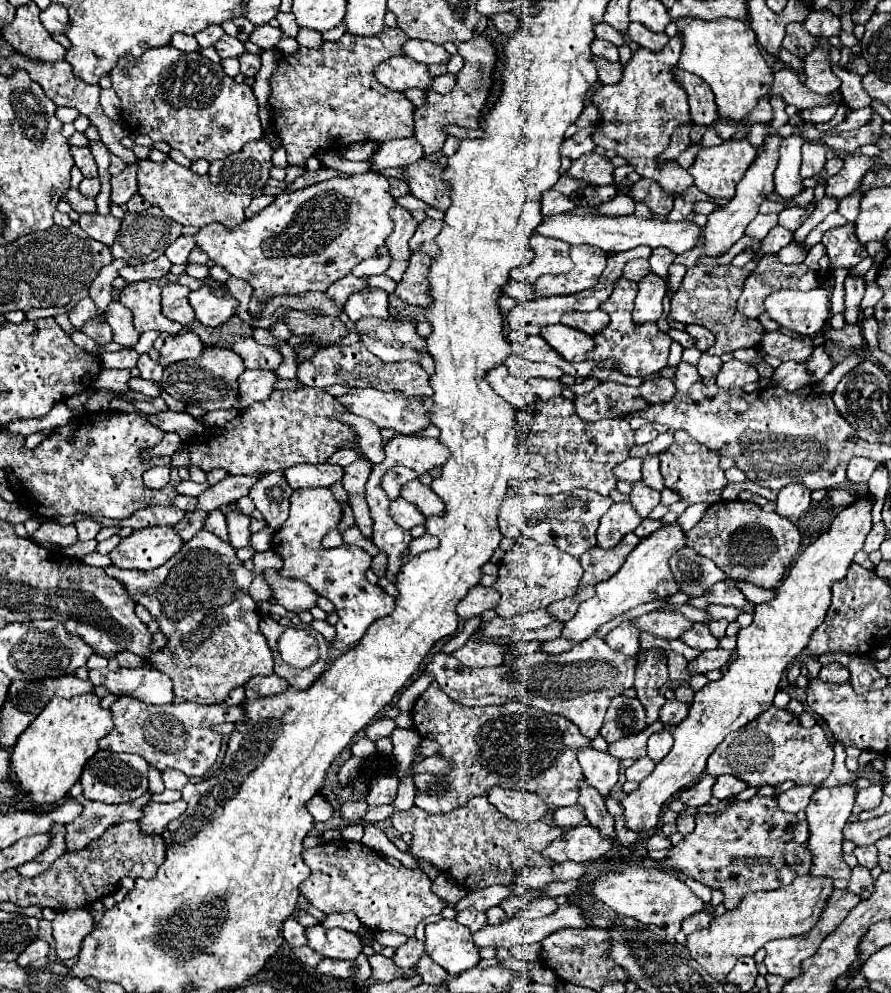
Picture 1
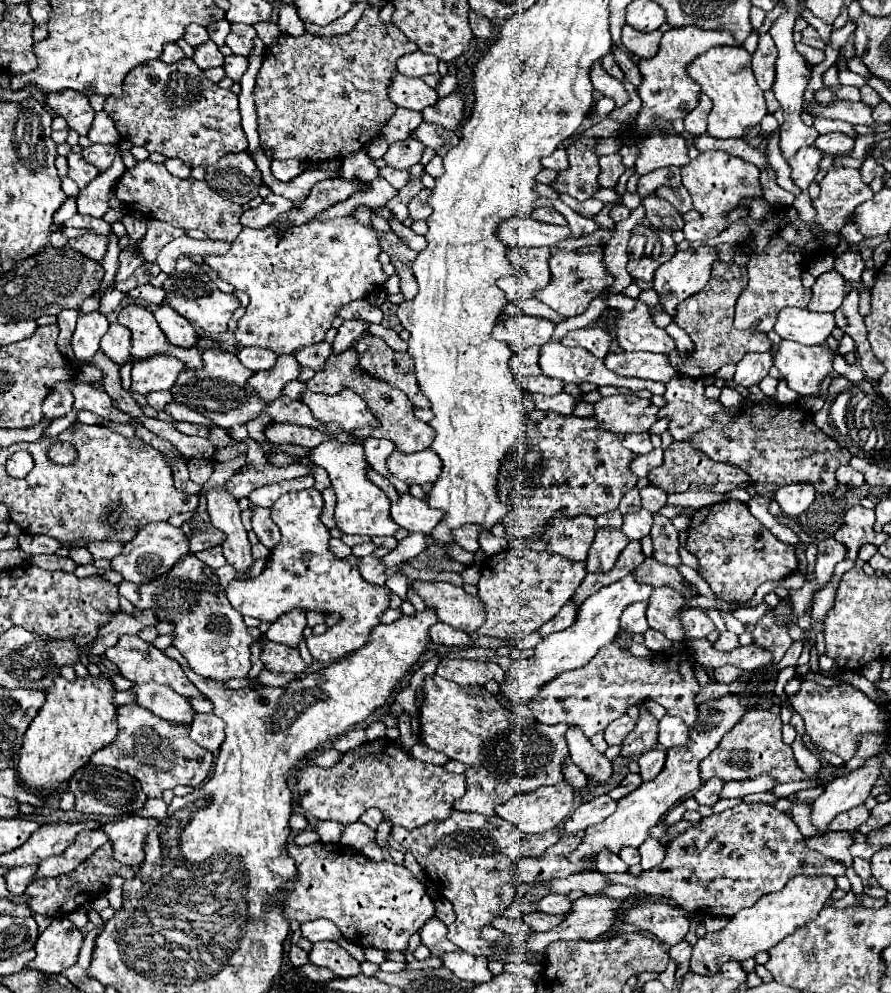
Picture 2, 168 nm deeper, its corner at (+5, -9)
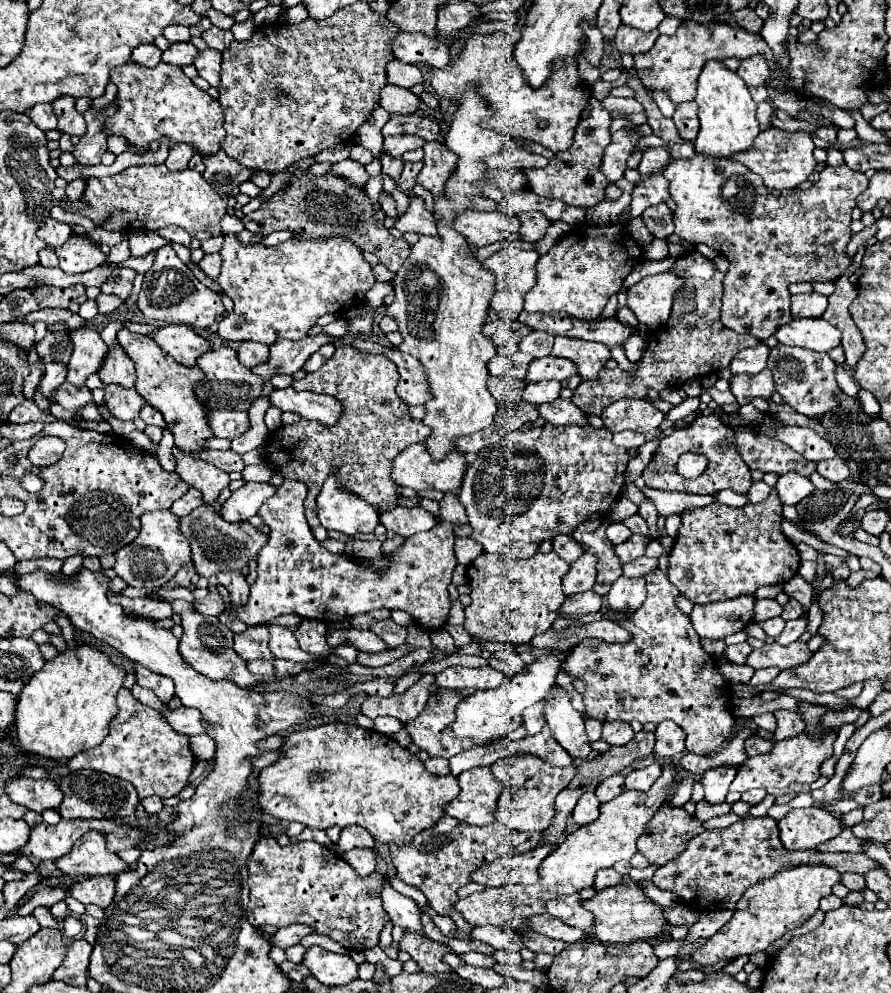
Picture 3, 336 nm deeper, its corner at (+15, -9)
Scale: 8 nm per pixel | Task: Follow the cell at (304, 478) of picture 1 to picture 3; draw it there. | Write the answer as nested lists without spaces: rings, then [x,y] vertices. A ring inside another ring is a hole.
[[[246,482],[234,490],[222,506],[222,518],[228,522],[242,522],[258,512],[264,500],[268,500],[278,488],[268,482]]]

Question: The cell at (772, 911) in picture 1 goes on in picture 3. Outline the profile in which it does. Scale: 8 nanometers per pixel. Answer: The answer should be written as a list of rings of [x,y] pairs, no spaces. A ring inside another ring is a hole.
[[[796,866],[792,870],[784,870],[772,880],[754,884],[744,892],[738,900],[736,912],[730,922],[726,922],[712,938],[706,940],[700,948],[696,948],[690,956],[690,962],[698,966],[712,966],[722,960],[732,960],[738,956],[750,956],[754,952],[764,952],[772,942],[788,934],[790,930],[802,926],[816,910],[818,902],[832,894],[832,886],[840,882],[840,874],[828,866]]]

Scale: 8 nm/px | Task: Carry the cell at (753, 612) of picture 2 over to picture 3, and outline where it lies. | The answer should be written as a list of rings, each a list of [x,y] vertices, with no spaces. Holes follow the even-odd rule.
[[[756,600],[754,604],[754,622],[764,622],[782,614],[782,606],[776,600]]]

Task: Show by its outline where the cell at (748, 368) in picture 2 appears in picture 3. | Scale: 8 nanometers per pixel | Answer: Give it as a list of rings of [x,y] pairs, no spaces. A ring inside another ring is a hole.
[[[766,344],[738,352],[730,364],[730,372],[732,374],[758,374],[760,370],[766,368],[768,352],[770,348]]]

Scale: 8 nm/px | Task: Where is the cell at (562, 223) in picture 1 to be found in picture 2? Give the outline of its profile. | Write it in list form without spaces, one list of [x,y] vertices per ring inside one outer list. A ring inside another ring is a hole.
[[[512,216],[510,220],[504,220],[498,226],[498,238],[508,248],[518,246],[552,246],[558,240],[564,240],[570,236],[568,226],[554,226],[554,224],[542,224],[528,216]]]

